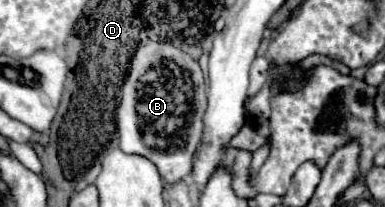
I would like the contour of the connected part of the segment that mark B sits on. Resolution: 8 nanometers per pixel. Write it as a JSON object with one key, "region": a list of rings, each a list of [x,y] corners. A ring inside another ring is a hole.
{"region":[[[141,42],[119,96],[117,132],[121,150],[149,158],[167,184],[177,182],[191,172],[191,158],[203,134],[205,108],[205,78],[199,62],[173,44]]]}

